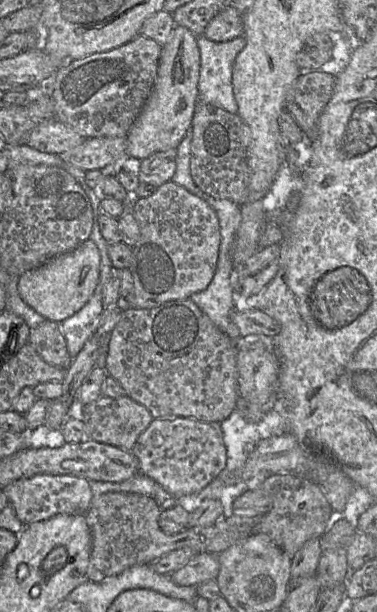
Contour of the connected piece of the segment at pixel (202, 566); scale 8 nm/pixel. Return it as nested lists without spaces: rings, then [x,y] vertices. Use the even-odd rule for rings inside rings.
[[[201,552],[196,553],[187,564],[169,575],[177,585],[197,586],[205,581],[215,580],[219,569],[217,555]]]

